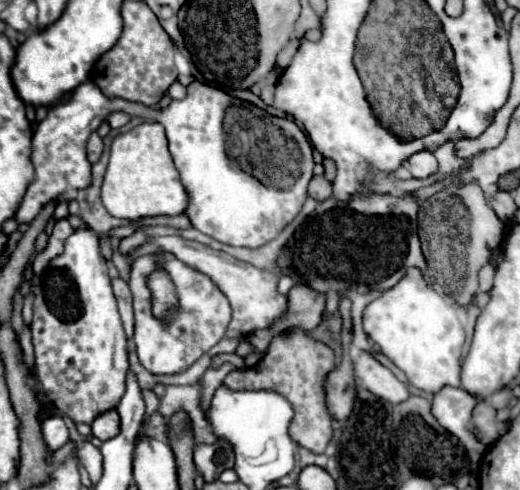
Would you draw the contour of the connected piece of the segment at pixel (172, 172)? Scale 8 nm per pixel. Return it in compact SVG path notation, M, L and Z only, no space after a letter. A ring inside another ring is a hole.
M141 123L113 139L109 165L101 185L101 199L113 217L129 221L155 215L179 215L185 211L187 195L167 149L161 123Z

